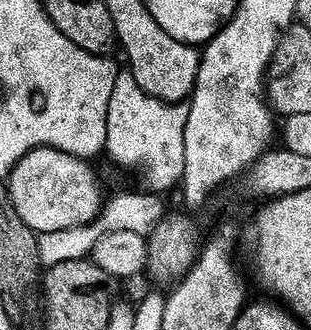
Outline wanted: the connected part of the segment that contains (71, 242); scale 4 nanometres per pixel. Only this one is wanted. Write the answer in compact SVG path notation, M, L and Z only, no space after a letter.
M145 190L143 192L119 192L102 205L100 213L87 225L72 226L59 232L43 232L37 234L39 260L42 267L63 264L63 260L84 258L92 251L94 244L109 232L136 232L147 237L152 228L164 216L166 210L158 193Z

